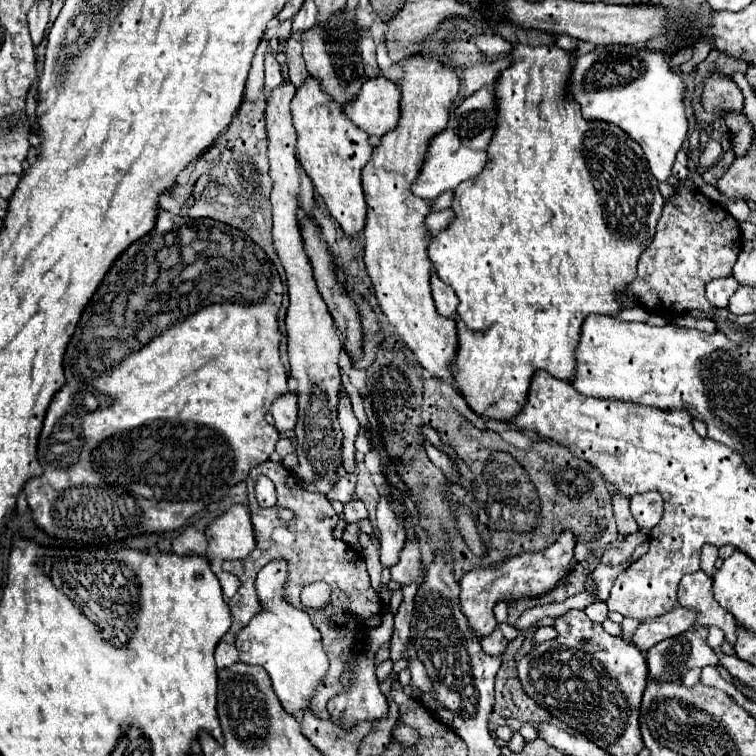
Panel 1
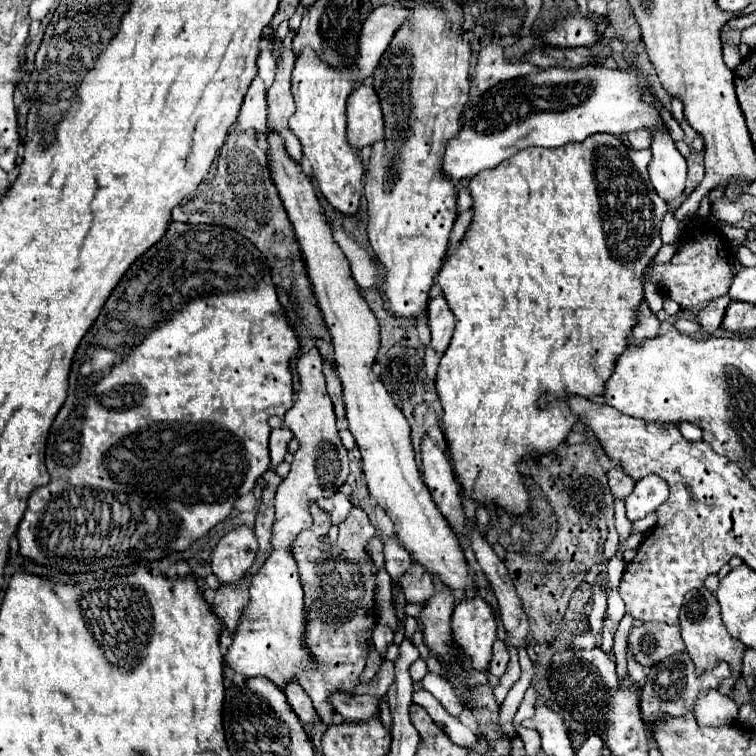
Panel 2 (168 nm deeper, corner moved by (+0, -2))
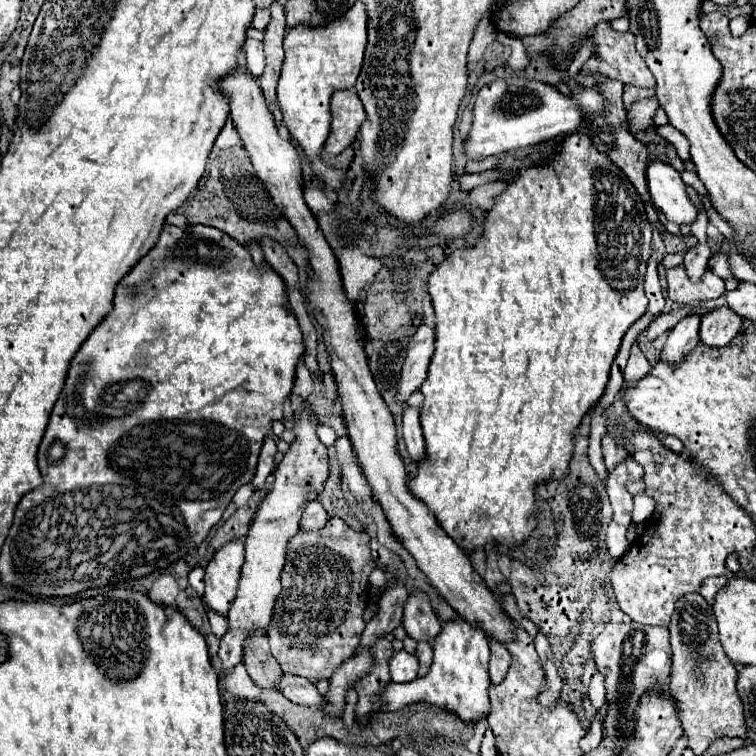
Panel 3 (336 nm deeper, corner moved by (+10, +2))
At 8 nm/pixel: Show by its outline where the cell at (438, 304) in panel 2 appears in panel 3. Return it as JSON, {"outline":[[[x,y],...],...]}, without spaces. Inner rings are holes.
{"outline":[[[422,322],[410,340],[410,348],[402,366],[402,376],[396,392],[396,402],[404,404],[412,392],[416,392],[428,374],[428,364],[434,350],[434,328]]]}

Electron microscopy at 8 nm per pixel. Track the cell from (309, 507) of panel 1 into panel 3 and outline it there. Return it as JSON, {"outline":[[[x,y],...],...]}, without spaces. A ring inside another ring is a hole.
{"outline":[[[330,518],[326,526],[320,530],[322,540],[326,540],[326,544],[312,544],[318,532],[298,532],[288,544],[286,564],[280,574],[282,590],[274,604],[272,624],[268,626],[270,652],[278,660],[282,672],[286,674],[304,676],[312,682],[330,678],[334,670],[344,660],[348,660],[360,644],[360,636],[366,626],[362,620],[362,612],[368,604],[368,576],[376,568],[376,562],[370,554],[370,536],[366,532],[354,532],[352,528],[346,528],[348,524],[342,518]]]}

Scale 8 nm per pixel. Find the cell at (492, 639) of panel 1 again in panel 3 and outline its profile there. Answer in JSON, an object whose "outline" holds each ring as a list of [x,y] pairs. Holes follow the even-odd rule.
{"outline":[[[492,640],[490,642],[490,680],[492,684],[500,684],[510,668],[510,652],[506,650],[504,644]]]}

